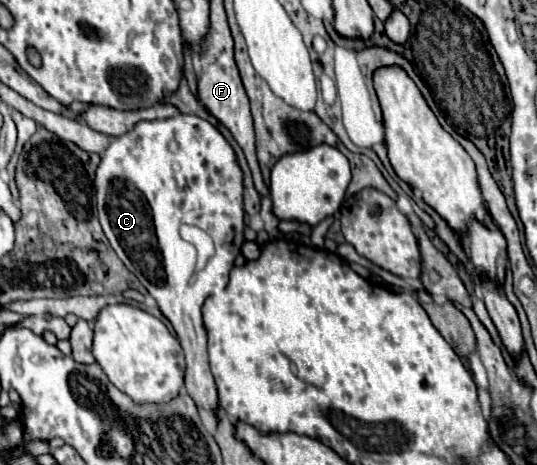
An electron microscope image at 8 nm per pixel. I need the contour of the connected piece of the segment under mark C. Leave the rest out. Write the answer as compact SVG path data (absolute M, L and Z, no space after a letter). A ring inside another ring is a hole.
M178 114L178 116L172 116L172 118L166 118L163 120L150 120L150 122L140 122L132 128L132 132L126 132L124 136L114 136L110 138L110 144L108 148L104 150L102 158L100 158L100 164L96 168L96 178L94 178L94 188L96 188L96 208L98 208L98 218L100 218L100 226L112 246L112 250L118 254L118 258L124 262L124 266L142 282L142 286L150 292L150 296L158 302L158 308L162 310L162 314L172 322L176 334L178 334L178 340L182 344L182 350L186 354L186 388L188 388L188 394L194 398L194 402L198 406L204 406L208 410L214 410L216 404L218 404L218 392L216 392L216 384L214 384L214 376L210 372L210 364L208 364L208 332L204 328L204 322L202 322L202 306L204 302L208 300L208 296L214 296L216 292L222 292L226 286L228 286L228 276L230 276L230 268L234 268L234 260L236 256L240 254L240 248L244 244L244 176L242 176L242 170L238 166L238 160L236 160L236 154L230 146L230 142L222 136L222 132L212 126L208 120L202 120L198 116L192 114ZM182 224L194 224L198 228L202 228L204 232L210 234L210 238L214 240L214 246L216 246L216 254L210 258L208 262L208 276L206 276L206 286L198 286L198 296L196 296L196 290L194 286L190 284L190 276L192 276L192 268L194 268L194 248L182 240L180 236L180 226Z

